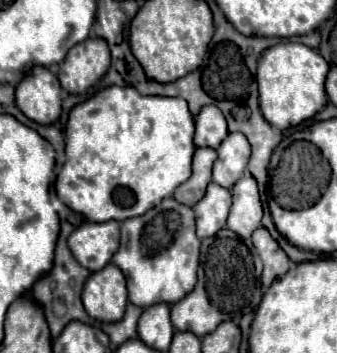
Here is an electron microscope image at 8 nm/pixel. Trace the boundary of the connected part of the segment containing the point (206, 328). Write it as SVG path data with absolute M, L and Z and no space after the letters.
M213 237L207 247L203 247L199 283L193 293L189 293L179 303L171 305L171 323L177 331L191 331L197 337L213 333L221 321L235 321L257 309L261 301L259 267L253 265L251 251L239 237Z

